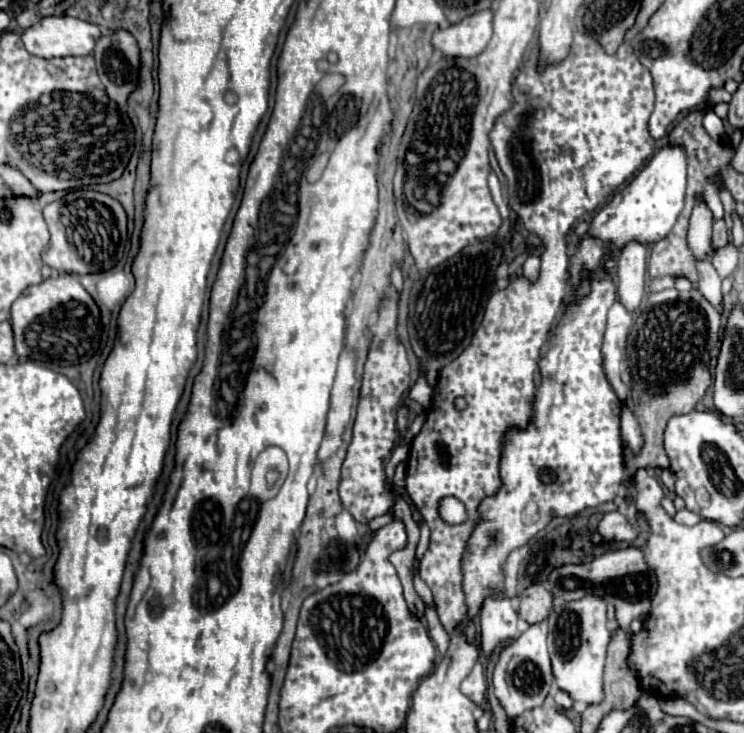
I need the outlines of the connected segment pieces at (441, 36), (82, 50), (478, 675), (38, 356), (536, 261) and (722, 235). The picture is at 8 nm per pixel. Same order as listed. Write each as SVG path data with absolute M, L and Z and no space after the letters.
M489 9L477 11L457 25L439 29L431 45L445 57L477 57L491 39L491 17Z
M45 17L23 31L25 49L37 57L91 55L101 29L77 17Z
M477 661L471 669L471 673L463 679L461 683L461 691L475 703L483 703L485 691L487 691L487 683L485 683L485 669L483 665Z
M59 273L59 277L27 287L13 303L11 315L15 349L21 359L71 367L89 361L101 345L103 327L99 307L71 273Z
M537 255L527 257L527 261L525 261L525 265L523 265L523 275L525 275L527 279L535 281L535 279L539 277L539 265L541 265L541 259L539 259Z
M715 219L715 239L713 239L713 247L725 247L727 245L727 227L723 219Z

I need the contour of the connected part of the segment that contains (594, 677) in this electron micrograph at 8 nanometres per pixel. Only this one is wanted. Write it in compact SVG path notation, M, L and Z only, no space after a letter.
M585 595L553 609L549 619L549 655L559 689L567 691L573 701L599 703L603 699L603 665L609 645L607 603L599 595Z

